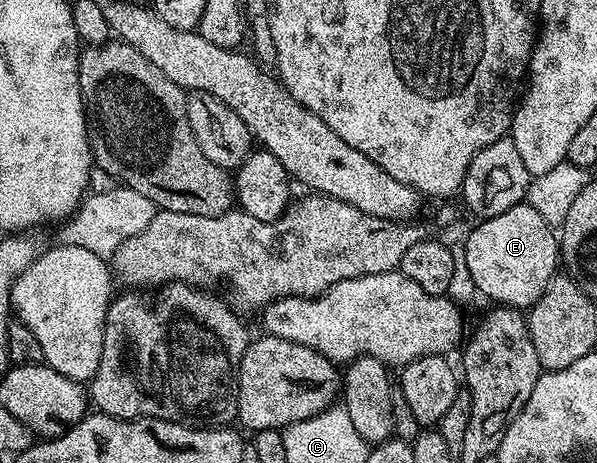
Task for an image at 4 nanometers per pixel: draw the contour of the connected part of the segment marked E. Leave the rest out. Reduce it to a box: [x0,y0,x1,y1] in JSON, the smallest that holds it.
[462,203,560,310]

